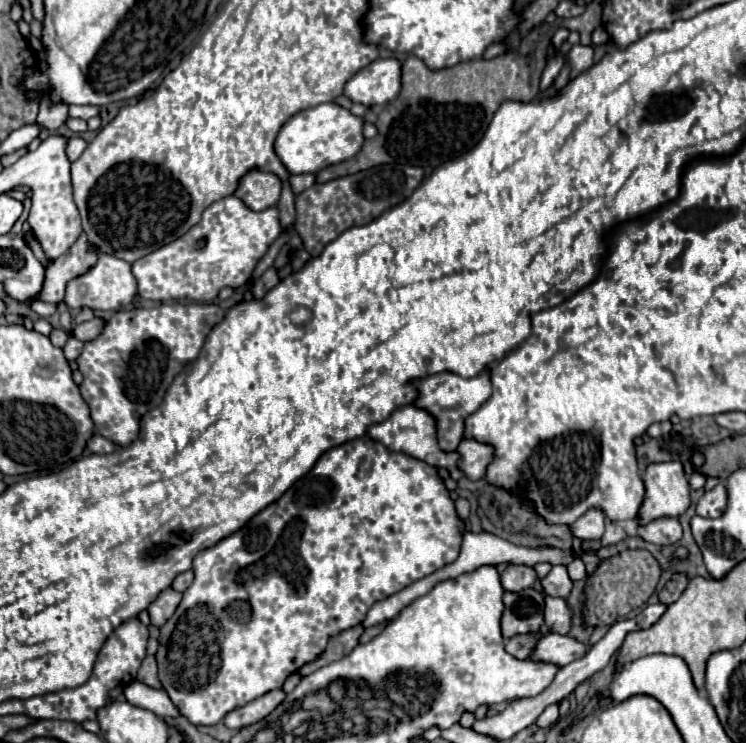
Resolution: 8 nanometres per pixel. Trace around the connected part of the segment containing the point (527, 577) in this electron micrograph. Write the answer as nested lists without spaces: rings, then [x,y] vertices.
[[[510,564],[502,574],[502,588],[510,592],[520,592],[524,588],[532,588],[538,582],[536,570],[526,564]]]

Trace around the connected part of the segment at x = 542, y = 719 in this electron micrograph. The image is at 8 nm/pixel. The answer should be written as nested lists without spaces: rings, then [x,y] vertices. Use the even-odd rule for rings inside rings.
[[[552,704],[552,706],[548,706],[548,708],[538,716],[536,724],[538,724],[538,726],[550,726],[550,724],[556,722],[556,720],[558,720],[558,704]]]

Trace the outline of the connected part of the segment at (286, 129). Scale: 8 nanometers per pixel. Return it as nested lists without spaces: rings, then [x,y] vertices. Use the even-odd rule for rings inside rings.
[[[324,102],[294,114],[282,126],[274,142],[274,150],[290,174],[318,172],[324,166],[338,164],[342,160],[356,156],[364,144],[362,128],[364,128],[364,118],[354,116],[350,110],[338,106],[336,102]]]

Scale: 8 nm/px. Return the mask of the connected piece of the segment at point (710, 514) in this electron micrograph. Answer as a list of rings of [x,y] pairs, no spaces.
[[[724,484],[714,486],[712,490],[704,492],[704,496],[696,504],[696,514],[704,518],[718,518],[726,506],[726,488]]]

